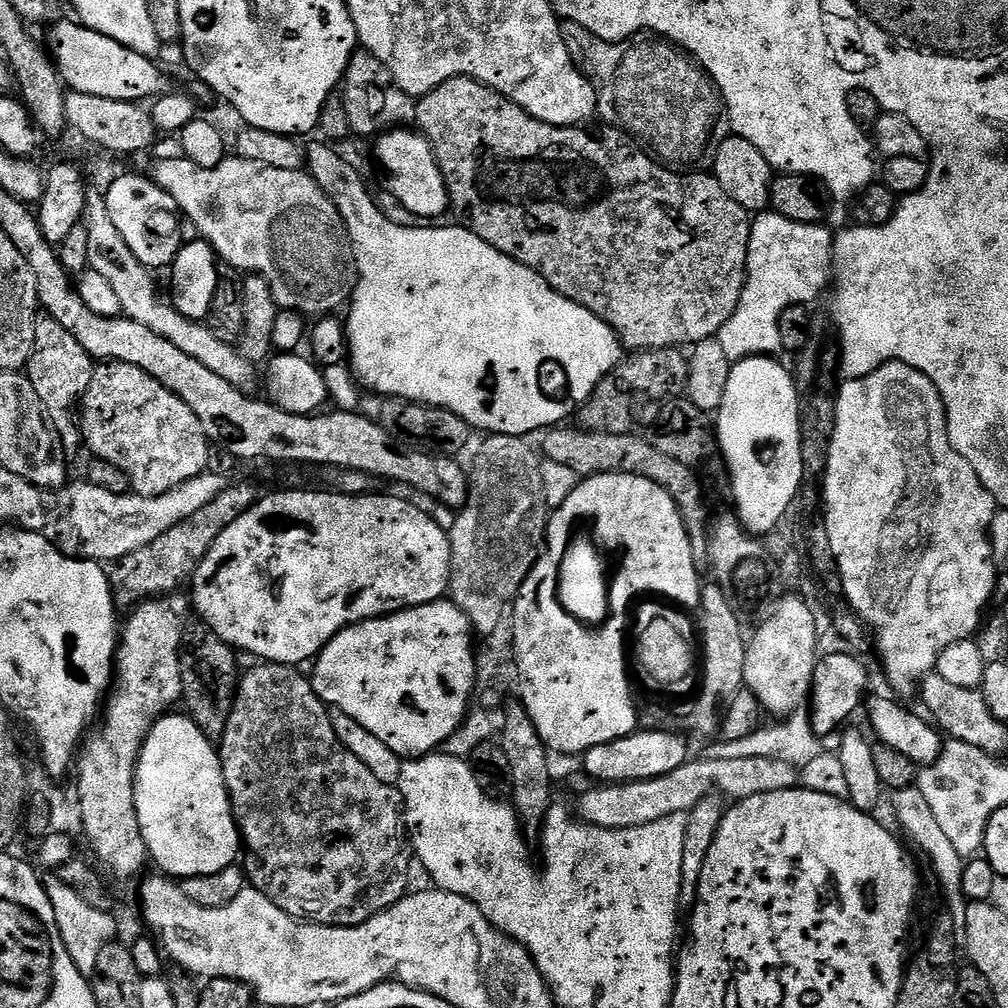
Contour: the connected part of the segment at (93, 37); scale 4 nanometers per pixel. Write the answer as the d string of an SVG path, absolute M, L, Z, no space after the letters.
M75 19L58 21L46 44L57 72L73 92L94 94L98 98L148 102L169 91L168 80L160 73L153 57L138 54L122 46L122 42L106 38L106 34L98 34L98 30L90 30Z

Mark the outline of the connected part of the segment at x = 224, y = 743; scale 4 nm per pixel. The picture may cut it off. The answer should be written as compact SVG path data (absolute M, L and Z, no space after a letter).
M260 662L243 673L240 677L240 686L236 689L236 701L228 719L224 736L218 742L220 765L224 781L228 787L228 797L232 800L232 812L236 816L236 823L242 833L243 843L248 844L248 864L246 876L251 887L257 888L274 906L290 914L295 920L303 920L309 924L333 924L334 926L358 926L370 918L374 918L382 910L394 906L409 891L408 871L414 865L414 849L408 830L404 796L399 787L382 782L362 758L354 758L344 749L344 744L334 734L332 713L328 705L321 702L314 690L311 679L304 676L299 667L286 664L270 664Z

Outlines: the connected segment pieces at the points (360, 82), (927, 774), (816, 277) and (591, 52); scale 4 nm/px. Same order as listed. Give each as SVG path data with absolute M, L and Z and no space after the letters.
M357 50L352 53L342 81L342 99L350 117L350 126L357 137L379 138L393 128L416 123L416 100L398 87L390 70L370 52Z
M949 739L933 764L921 767L918 787L929 802L942 826L943 833L953 842L954 848L964 858L972 858L984 847L988 824L980 824L980 754L978 746L964 748L966 742Z
M771 210L752 220L744 293L738 310L722 326L718 337L726 358L735 362L751 356L775 357L782 349L782 338L778 335L782 310L795 304L812 306L823 292L825 295L832 274L834 232L824 227L823 223L794 222Z
M570 23L563 25L562 38L566 42L566 50L576 69L591 82L592 89L596 92L596 110L599 119L604 119L605 125L627 132L641 145L649 149L656 148L655 155L661 161L672 166L699 165L696 163L703 158L704 152L705 157L714 156L725 136L729 135L728 108L724 105L720 89L712 83L711 76L696 63L695 59L681 51L679 47L660 38L633 38L619 42L603 40L590 34L586 26Z

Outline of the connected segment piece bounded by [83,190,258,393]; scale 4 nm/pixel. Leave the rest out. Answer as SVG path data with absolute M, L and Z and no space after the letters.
M95 190L88 193L83 223L88 225L88 263L91 271L102 274L102 278L110 282L114 294L118 294L118 302L122 302L122 313L127 319L142 322L142 326L150 326L154 334L166 338L166 342L174 342L174 346L190 354L190 358L198 358L202 366L214 370L218 378L226 378L226 382L230 382L230 386L234 386L239 392L251 393L255 384L257 387L257 365L247 360L235 343L218 338L218 334L214 334L207 323L186 318L165 297L164 300L160 297L160 292L152 281L153 273L145 264L138 262L138 258L134 258L130 246L126 246L126 238L118 234L118 226L114 226L110 218L107 199L101 193L99 196Z

